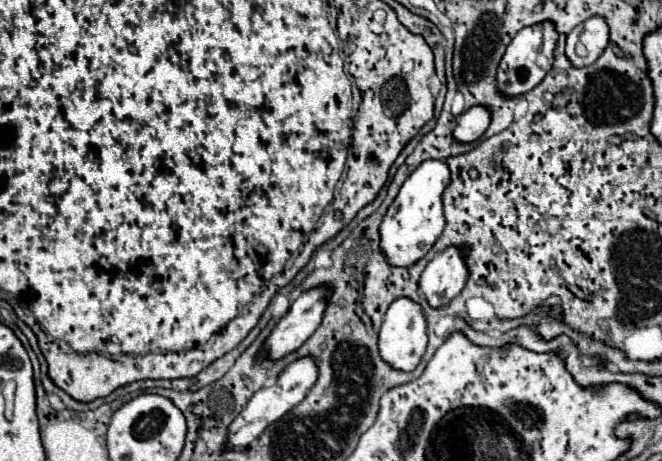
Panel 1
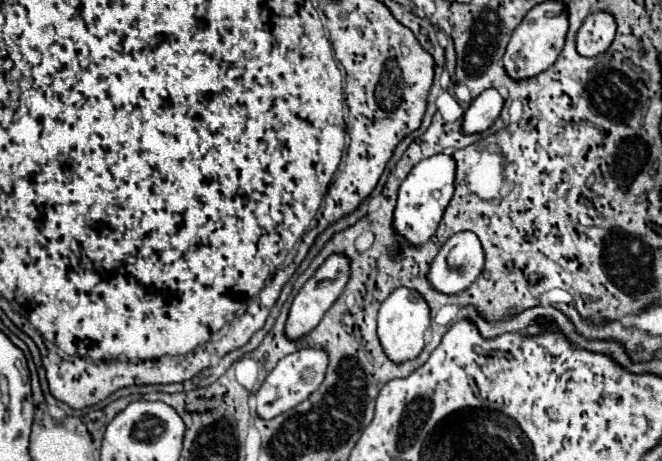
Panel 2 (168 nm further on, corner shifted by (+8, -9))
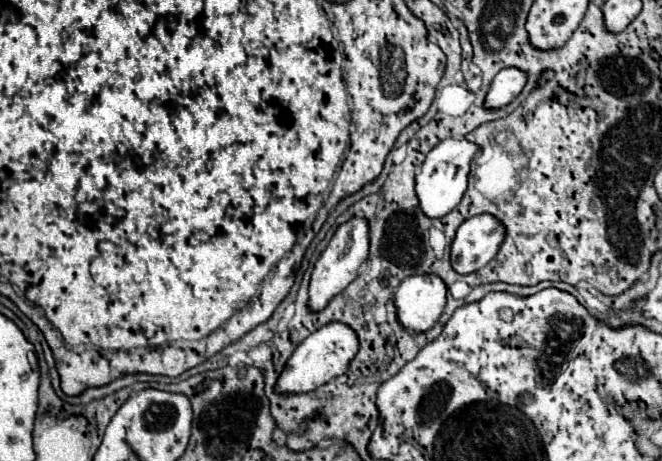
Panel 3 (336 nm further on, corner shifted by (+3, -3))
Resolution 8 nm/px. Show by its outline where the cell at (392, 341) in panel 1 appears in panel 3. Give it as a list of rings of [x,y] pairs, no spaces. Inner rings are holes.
[[[435,274],[409,276],[395,292],[399,322],[413,332],[427,332],[441,316],[447,302],[447,286]]]

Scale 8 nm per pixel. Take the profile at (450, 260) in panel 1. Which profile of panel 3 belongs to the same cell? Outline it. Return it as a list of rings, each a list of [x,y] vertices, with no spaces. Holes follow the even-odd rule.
[[[477,214],[465,220],[451,246],[451,264],[459,274],[477,272],[499,252],[505,226],[493,214]]]

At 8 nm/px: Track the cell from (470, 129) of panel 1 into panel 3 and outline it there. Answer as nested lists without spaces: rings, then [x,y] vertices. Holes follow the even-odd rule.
[[[503,68],[491,88],[489,88],[489,94],[485,98],[485,106],[487,108],[505,108],[521,90],[523,86],[527,84],[527,74],[519,68]]]

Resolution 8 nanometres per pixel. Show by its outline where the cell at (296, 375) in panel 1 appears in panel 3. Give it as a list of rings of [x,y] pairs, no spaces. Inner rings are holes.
[[[329,322],[321,326],[317,332],[307,336],[289,358],[285,370],[281,372],[277,380],[277,392],[285,394],[301,394],[301,392],[313,392],[315,388],[323,386],[325,382],[341,376],[347,372],[351,360],[355,358],[359,348],[359,338],[353,328],[341,322]]]

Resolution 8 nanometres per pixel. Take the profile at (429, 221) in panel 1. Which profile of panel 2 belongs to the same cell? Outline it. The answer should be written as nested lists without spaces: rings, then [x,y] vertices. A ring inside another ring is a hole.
[[[436,154],[432,158],[426,158],[422,162],[418,162],[412,172],[406,176],[406,180],[400,186],[398,192],[398,202],[396,202],[396,210],[394,210],[394,220],[392,220],[392,228],[396,234],[400,234],[410,246],[422,246],[426,244],[438,228],[438,222],[454,194],[454,170],[456,164],[452,160],[452,156],[446,154]]]

